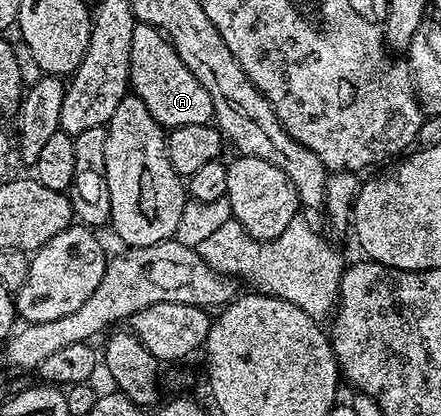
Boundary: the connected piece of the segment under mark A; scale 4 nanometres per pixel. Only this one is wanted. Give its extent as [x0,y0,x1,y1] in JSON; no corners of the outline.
[129,23,213,129]

